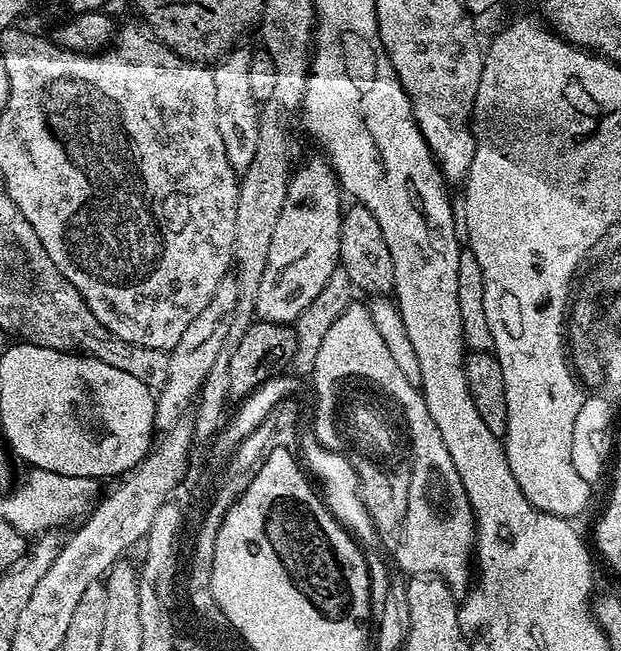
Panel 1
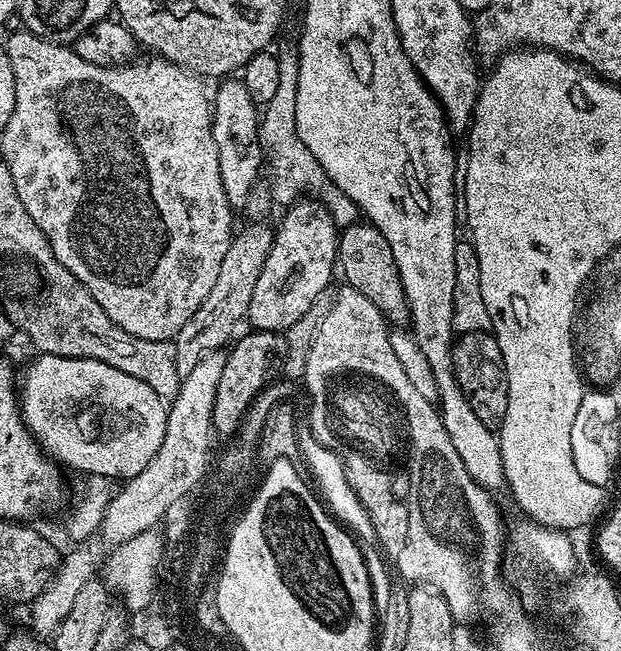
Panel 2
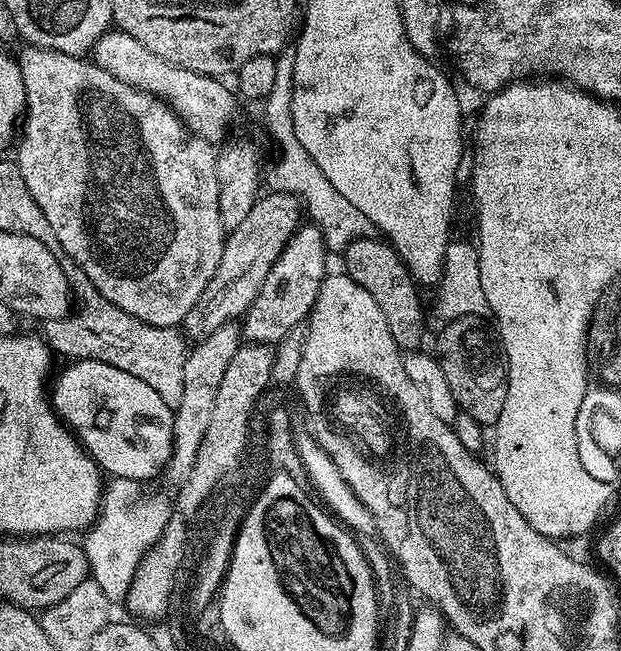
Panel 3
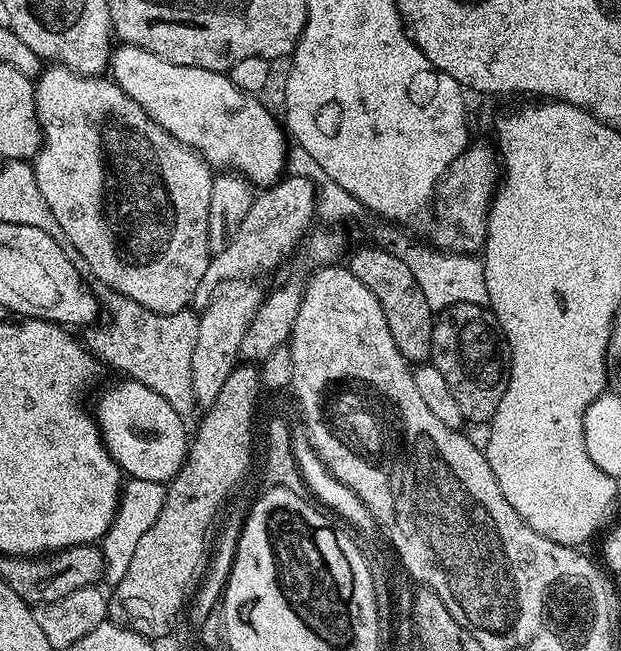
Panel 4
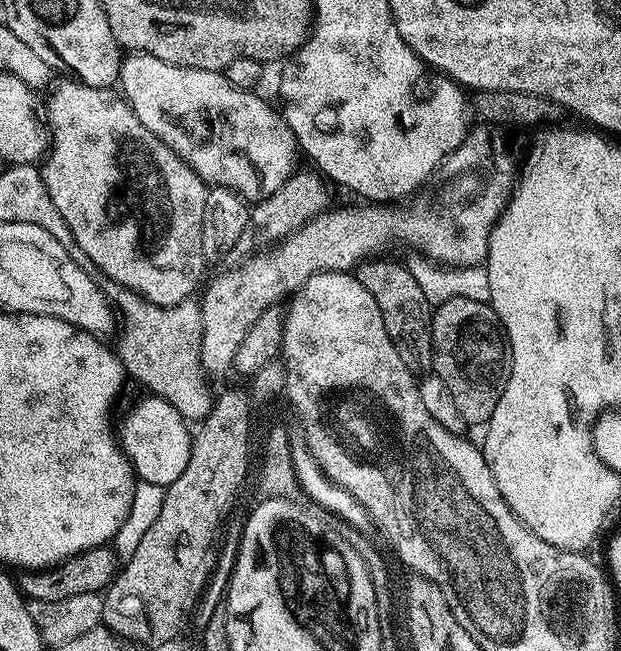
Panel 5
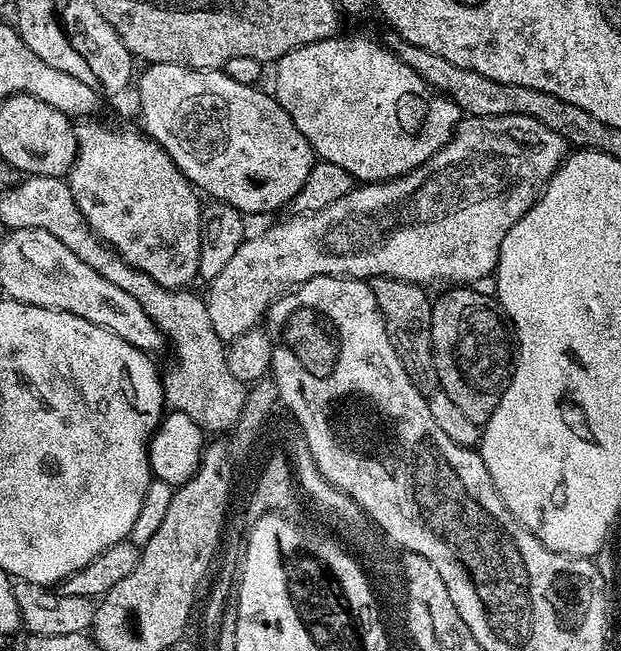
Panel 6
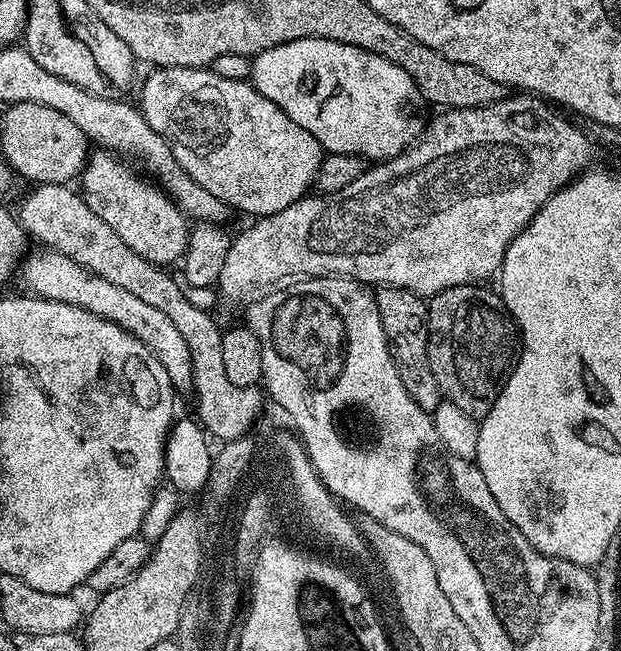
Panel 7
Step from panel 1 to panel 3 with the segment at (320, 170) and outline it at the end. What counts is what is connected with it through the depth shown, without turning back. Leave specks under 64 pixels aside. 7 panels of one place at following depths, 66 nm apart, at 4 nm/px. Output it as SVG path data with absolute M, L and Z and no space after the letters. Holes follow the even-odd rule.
M312 222L301 223L296 233L286 242L282 254L270 266L262 290L254 298L248 311L242 317L242 336L249 344L270 344L276 346L281 340L295 333L300 324L308 319L318 290L329 271L327 260L330 253L324 244L322 230Z

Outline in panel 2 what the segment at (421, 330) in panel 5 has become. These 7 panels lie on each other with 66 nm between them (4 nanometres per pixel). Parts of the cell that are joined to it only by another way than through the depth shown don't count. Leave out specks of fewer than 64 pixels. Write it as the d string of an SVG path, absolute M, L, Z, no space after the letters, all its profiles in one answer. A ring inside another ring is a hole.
M357 222L339 233L338 268L341 273L344 271L343 283L358 290L358 294L366 294L366 298L378 306L393 329L404 330L409 327L410 310L406 302L406 290L402 290L402 274L398 274L398 262L394 262L390 242L382 238L373 224Z

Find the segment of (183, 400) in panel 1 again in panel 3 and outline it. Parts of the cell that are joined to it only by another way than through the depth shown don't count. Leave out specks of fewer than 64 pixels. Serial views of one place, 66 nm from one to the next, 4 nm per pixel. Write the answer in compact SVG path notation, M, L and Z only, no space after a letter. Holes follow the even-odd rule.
M269 191L256 199L254 210L246 214L242 226L227 233L222 262L218 262L214 278L210 278L206 290L202 290L202 298L198 298L190 314L186 314L182 331L189 341L205 340L223 324L233 323L243 317L254 302L258 290L262 290L262 282L266 282L270 266L274 266L278 254L282 254L286 242L296 233L301 223L302 204L292 194Z

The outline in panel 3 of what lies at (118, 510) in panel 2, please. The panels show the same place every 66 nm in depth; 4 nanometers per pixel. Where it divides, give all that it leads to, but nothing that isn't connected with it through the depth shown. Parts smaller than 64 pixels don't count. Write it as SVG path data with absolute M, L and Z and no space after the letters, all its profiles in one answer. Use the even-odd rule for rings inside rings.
M235 323L223 324L214 334L205 340L195 341L188 353L188 361L182 374L182 398L174 410L174 438L172 439L172 456L168 460L166 476L176 481L184 481L194 468L194 458L198 458L198 450L206 438L206 430L214 410L214 400L218 394L218 386L230 366L230 358L240 349L241 333Z

